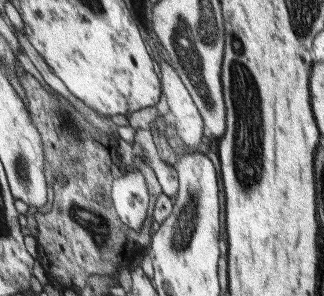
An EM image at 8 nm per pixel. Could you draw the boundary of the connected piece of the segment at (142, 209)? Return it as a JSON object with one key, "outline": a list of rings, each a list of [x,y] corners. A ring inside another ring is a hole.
{"outline":[[[131,168],[126,176],[114,179],[112,185],[113,205],[122,222],[134,231],[140,230],[150,208],[150,194],[144,174]]]}

